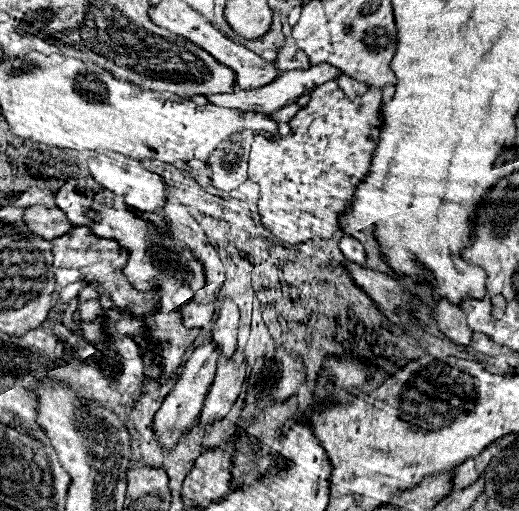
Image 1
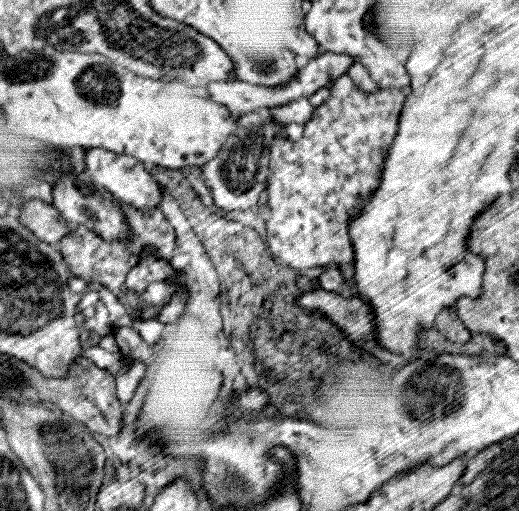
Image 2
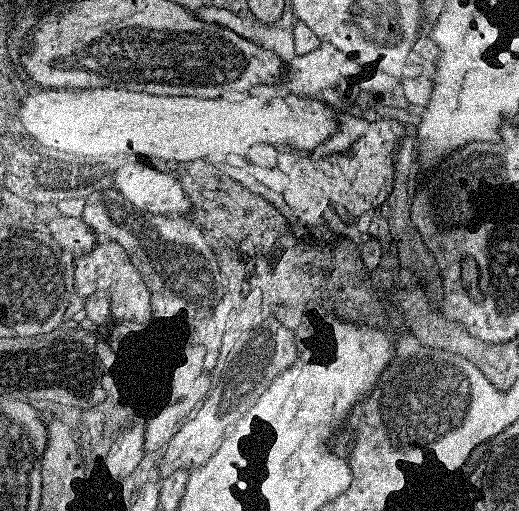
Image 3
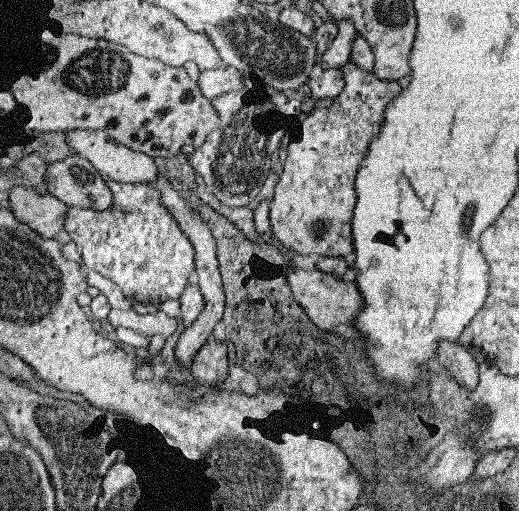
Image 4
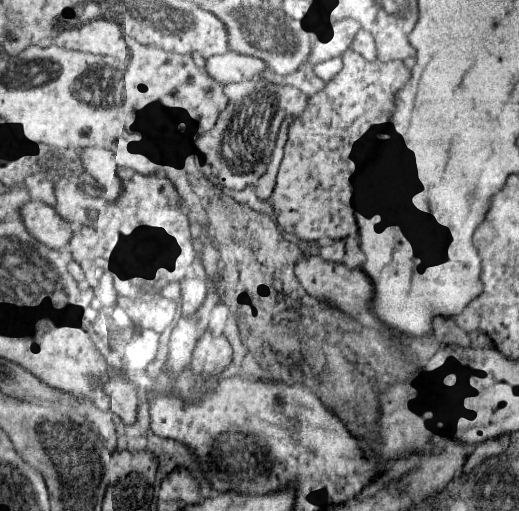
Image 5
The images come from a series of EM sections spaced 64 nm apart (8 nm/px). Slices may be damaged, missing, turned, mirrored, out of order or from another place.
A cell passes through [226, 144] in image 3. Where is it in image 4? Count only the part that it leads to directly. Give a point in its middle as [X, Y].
[47, 82]

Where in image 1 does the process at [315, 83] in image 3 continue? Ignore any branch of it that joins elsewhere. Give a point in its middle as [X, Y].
[295, 84]

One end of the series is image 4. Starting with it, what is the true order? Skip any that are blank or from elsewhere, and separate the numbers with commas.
4, 5, 2, 1, 3

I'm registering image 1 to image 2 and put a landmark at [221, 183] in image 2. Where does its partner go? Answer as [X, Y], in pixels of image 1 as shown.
[212, 172]

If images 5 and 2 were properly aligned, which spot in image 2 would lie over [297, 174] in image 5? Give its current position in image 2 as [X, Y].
[289, 202]

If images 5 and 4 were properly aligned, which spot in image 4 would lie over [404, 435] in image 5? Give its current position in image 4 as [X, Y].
[404, 450]

